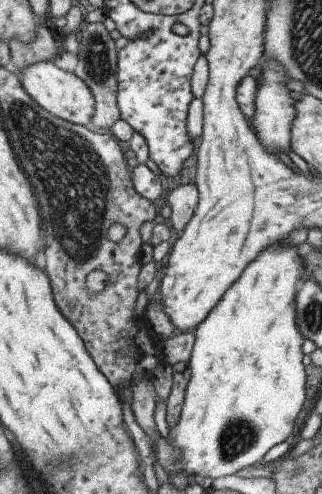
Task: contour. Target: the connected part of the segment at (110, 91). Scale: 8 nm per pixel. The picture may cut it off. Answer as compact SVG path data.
M102 23L82 24L78 31L77 64L73 74L76 75L90 89L94 101L93 115L90 128L110 128L119 119L116 104L116 67L117 49L114 41Z

